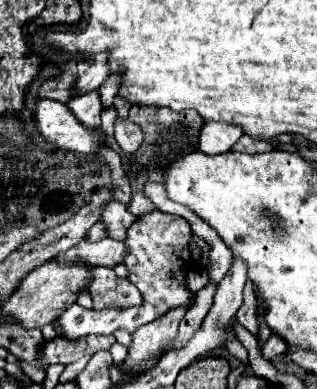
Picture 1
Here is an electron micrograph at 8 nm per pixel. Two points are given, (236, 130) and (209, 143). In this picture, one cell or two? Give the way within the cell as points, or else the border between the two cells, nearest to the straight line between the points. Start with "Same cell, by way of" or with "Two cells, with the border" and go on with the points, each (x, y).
Same cell, by way of (211, 138)

